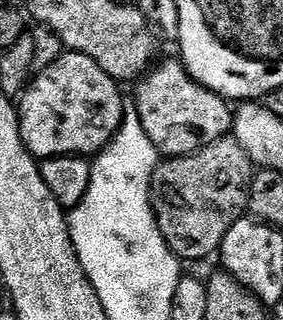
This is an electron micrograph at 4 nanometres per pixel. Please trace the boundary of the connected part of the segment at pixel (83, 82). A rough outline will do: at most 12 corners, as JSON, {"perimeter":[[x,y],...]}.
{"perimeter":[[62,53],[18,107],[39,160],[98,155],[125,107],[88,54]]}

